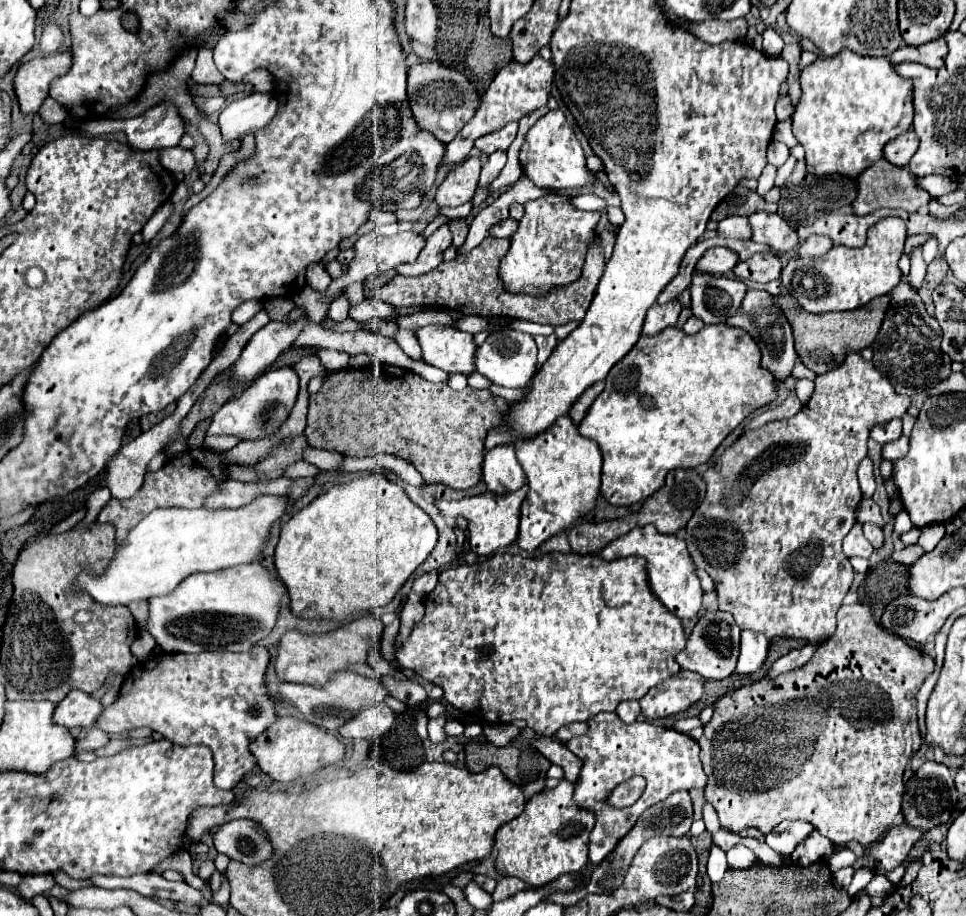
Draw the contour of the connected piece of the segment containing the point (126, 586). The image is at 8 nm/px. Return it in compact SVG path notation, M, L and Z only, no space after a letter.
M259 495L237 509L159 507L131 529L127 541L115 551L111 565L101 577L83 571L75 581L75 589L89 593L103 605L127 605L131 601L167 595L193 573L259 561L273 523L287 509L289 499L279 495Z

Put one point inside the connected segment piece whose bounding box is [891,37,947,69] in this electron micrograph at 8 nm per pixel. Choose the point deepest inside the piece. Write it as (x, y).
(932, 54)

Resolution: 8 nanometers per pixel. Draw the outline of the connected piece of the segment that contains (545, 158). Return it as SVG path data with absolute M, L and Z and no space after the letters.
M549 111L543 115L527 133L527 139L521 147L519 161L523 173L537 185L545 189L577 189L587 185L593 175L585 165L585 153L581 143L577 141L571 125L567 123L563 111Z

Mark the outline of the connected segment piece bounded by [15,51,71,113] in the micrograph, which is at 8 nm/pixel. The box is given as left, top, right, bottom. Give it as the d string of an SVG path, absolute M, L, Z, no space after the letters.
M71 53L35 57L23 63L15 75L15 93L23 113L37 113L47 97L49 83L71 69Z

